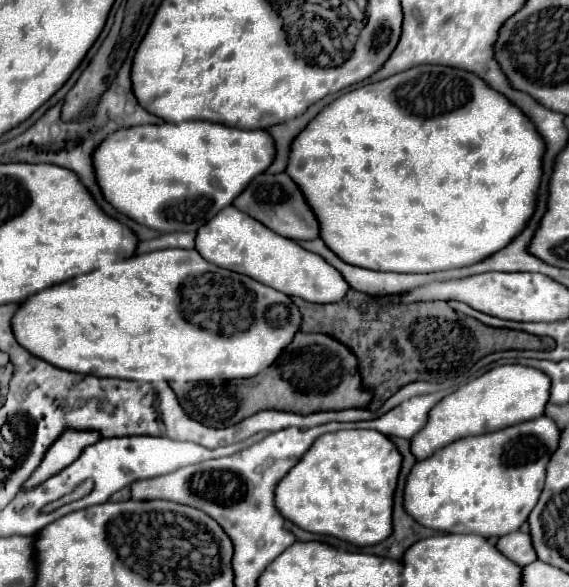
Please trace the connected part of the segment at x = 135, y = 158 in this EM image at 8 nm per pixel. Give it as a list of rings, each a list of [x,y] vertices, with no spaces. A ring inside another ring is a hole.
[[[193,121],[193,123],[161,123],[143,125],[111,133],[105,143],[99,145],[93,157],[97,183],[105,199],[129,215],[141,225],[159,229],[165,233],[175,231],[197,231],[213,219],[223,207],[231,205],[237,195],[249,185],[255,175],[261,175],[275,159],[275,141],[264,130],[237,129],[219,123]]]

